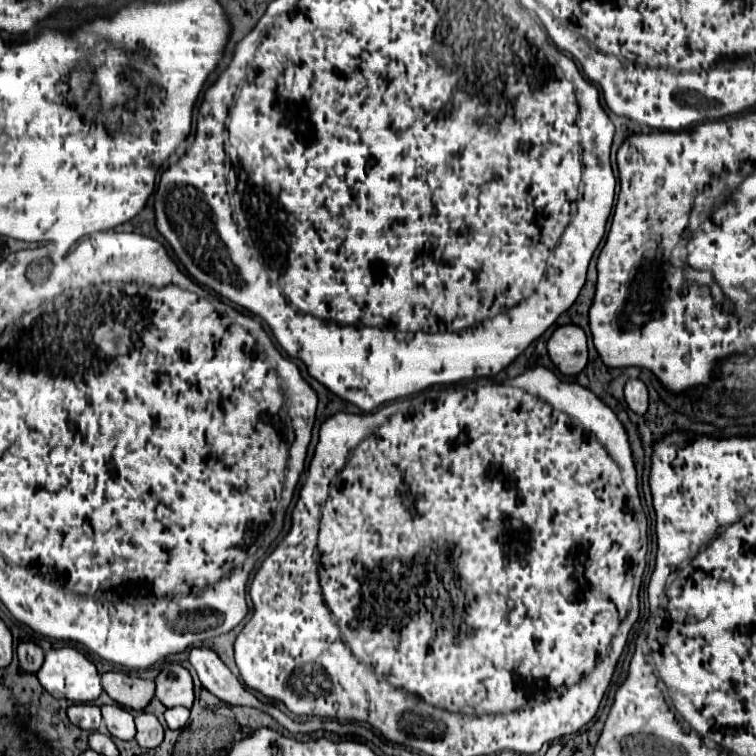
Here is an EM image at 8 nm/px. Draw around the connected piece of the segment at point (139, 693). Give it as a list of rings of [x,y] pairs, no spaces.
[[[105,673],[101,677],[105,693],[117,701],[119,705],[125,705],[129,709],[145,709],[149,701],[155,695],[155,683],[145,681],[139,677],[129,677],[125,673]]]

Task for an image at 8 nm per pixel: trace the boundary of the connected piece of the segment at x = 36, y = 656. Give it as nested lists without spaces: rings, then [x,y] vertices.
[[[33,641],[19,643],[17,655],[19,655],[19,663],[21,663],[21,667],[25,667],[25,671],[35,673],[43,663],[43,649]]]

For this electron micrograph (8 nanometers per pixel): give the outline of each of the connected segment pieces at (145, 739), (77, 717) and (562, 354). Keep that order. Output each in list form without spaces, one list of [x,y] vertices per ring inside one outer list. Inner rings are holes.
[[[141,713],[137,719],[135,719],[135,725],[137,725],[137,743],[141,747],[157,747],[161,745],[163,741],[163,727],[159,723],[159,719],[155,715],[149,715],[149,713]]]
[[[83,703],[83,705],[71,705],[67,709],[69,721],[75,723],[81,729],[97,731],[101,725],[101,709],[95,703]]]
[[[575,323],[557,327],[547,343],[547,349],[551,361],[563,375],[577,375],[587,365],[587,335]]]

